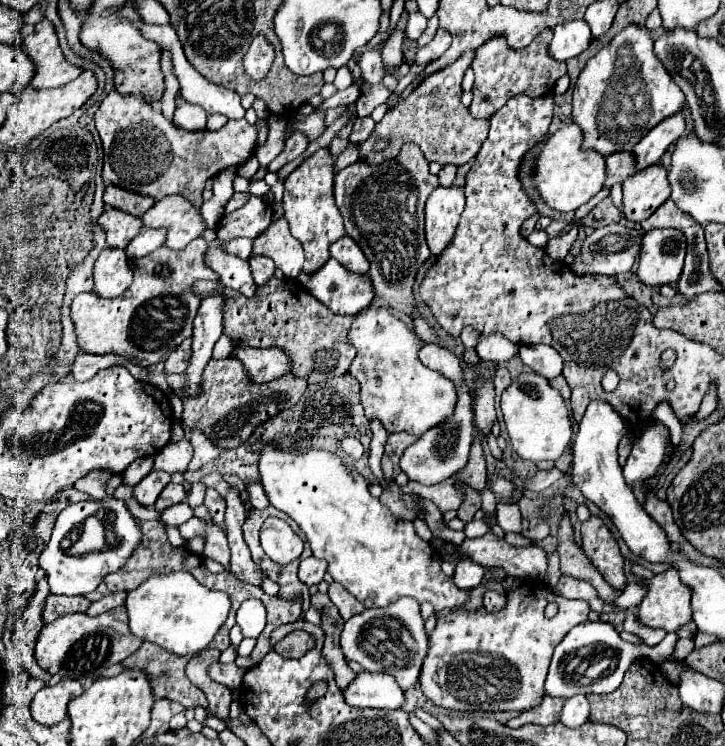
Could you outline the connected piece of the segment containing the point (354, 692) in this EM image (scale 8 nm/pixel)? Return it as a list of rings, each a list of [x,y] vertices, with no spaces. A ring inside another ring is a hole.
[[[361,671],[343,695],[347,703],[361,709],[401,709],[405,703],[405,695],[391,675],[375,675],[369,671]]]

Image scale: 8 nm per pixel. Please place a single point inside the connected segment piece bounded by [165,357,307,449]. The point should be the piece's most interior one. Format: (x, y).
(221, 410)

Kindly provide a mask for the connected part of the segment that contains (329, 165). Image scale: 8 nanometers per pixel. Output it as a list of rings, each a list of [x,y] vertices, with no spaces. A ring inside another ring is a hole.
[[[319,149],[311,157],[307,157],[287,179],[285,179],[285,195],[283,195],[283,209],[289,221],[291,235],[301,241],[305,249],[305,265],[303,271],[311,273],[323,267],[323,263],[331,257],[329,247],[339,237],[345,235],[343,231],[343,217],[333,199],[333,155],[329,149]]]

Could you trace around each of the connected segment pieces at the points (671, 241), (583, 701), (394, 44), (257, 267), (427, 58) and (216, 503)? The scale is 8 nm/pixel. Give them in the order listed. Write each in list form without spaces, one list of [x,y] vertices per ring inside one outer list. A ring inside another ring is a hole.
[[[653,229],[645,233],[637,275],[647,285],[665,285],[679,279],[687,239],[679,229]]]
[[[575,695],[571,699],[565,701],[563,711],[561,711],[561,719],[563,725],[567,727],[581,727],[585,721],[589,721],[589,701],[585,695]]]
[[[397,31],[389,37],[389,41],[385,43],[383,51],[381,51],[381,59],[383,59],[383,67],[385,71],[397,69],[403,63],[403,53],[401,53],[401,43],[403,43],[404,33]]]
[[[251,257],[249,259],[249,265],[251,265],[251,271],[255,275],[255,283],[261,287],[267,283],[267,279],[273,277],[275,273],[275,265],[269,257]]]
[[[439,29],[431,43],[421,47],[415,57],[415,65],[429,65],[431,61],[439,59],[451,45],[451,33],[447,29]]]
[[[208,488],[205,495],[205,507],[209,509],[211,517],[215,519],[215,523],[219,523],[223,527],[223,513],[225,513],[225,501],[223,497],[213,488]]]

